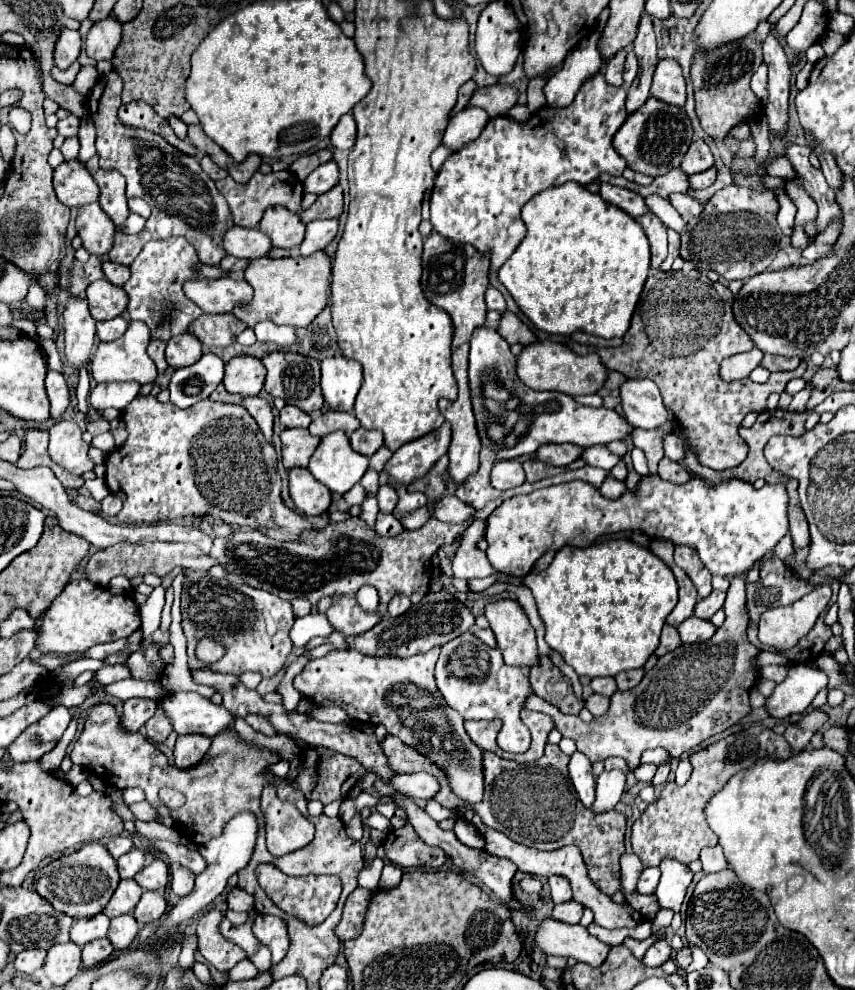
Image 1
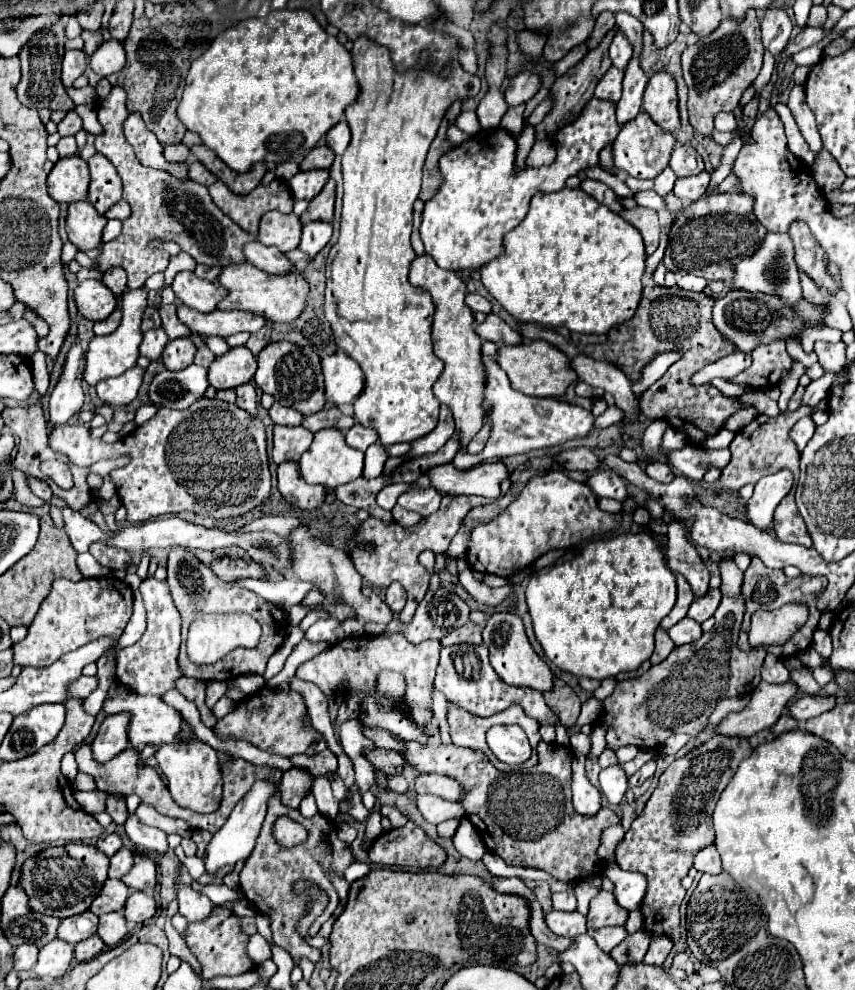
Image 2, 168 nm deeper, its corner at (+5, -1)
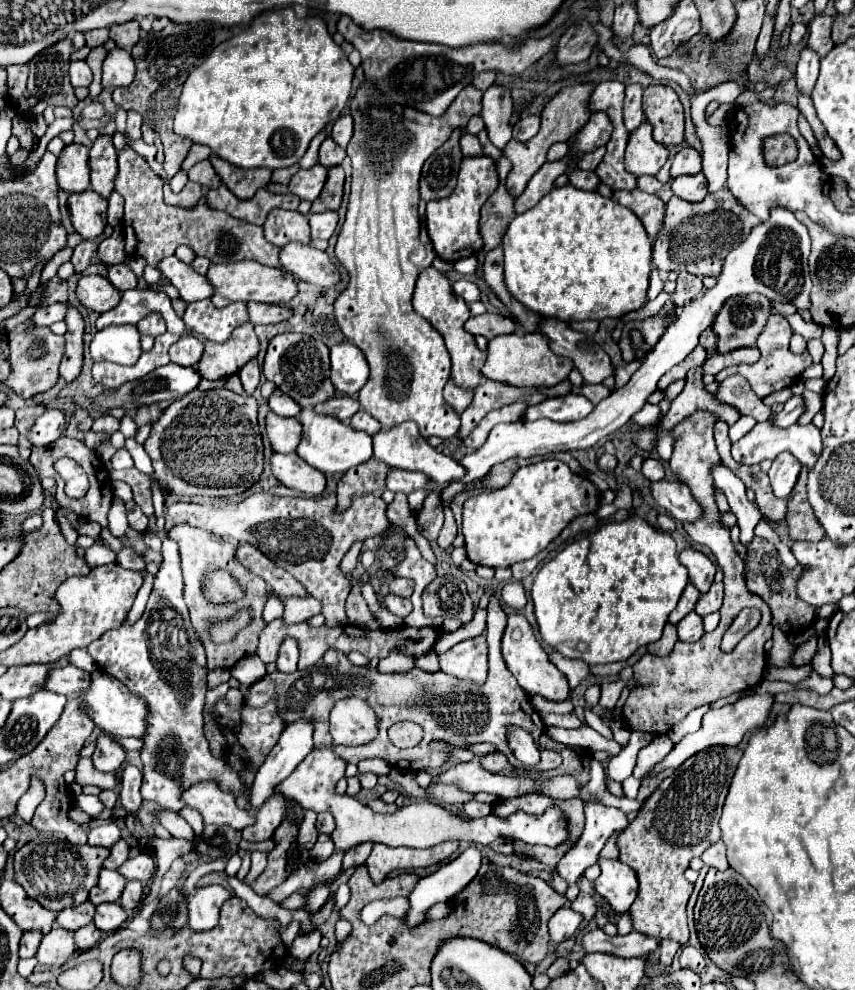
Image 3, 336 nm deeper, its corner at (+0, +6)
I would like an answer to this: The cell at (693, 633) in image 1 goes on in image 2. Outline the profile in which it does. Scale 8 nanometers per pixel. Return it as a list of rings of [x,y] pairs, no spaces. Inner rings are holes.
[[[683,618],[681,622],[677,622],[671,630],[669,630],[669,636],[671,640],[675,642],[675,646],[683,646],[683,644],[693,644],[699,636],[701,636],[701,626],[691,620],[691,618]]]

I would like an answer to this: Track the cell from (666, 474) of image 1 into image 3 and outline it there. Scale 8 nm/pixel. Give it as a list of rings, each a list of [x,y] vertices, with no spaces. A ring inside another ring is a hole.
[[[644,459],[644,465],[642,465],[642,475],[650,481],[654,479],[664,479],[666,475],[666,469],[664,469],[664,463],[660,459]]]

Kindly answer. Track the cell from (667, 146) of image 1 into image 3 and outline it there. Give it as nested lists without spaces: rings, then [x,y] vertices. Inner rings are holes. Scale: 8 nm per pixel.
[[[644,121],[630,133],[626,147],[626,171],[634,175],[656,175],[668,161],[668,149],[652,137],[652,125]]]

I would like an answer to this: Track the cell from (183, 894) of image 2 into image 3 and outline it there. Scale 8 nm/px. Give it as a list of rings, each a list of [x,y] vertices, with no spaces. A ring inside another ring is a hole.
[[[208,885],[196,889],[196,893],[188,901],[188,925],[194,931],[206,931],[216,927],[220,907],[228,899],[232,899],[232,893],[222,885]]]

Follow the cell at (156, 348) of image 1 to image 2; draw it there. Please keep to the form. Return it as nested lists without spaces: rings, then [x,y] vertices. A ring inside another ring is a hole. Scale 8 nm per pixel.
[[[153,328],[153,330],[143,332],[143,342],[141,342],[139,350],[149,360],[159,360],[167,342],[169,342],[169,338],[167,338],[165,330],[163,328]]]

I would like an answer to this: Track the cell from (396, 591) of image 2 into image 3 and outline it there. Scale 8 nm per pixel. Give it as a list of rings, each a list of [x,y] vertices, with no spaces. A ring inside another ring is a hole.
[[[396,577],[390,581],[390,593],[398,595],[398,597],[410,597],[412,591],[414,591],[414,583],[410,579]]]

